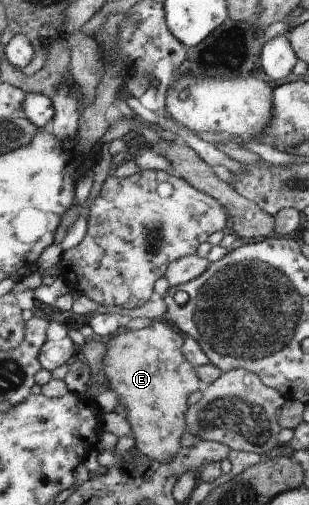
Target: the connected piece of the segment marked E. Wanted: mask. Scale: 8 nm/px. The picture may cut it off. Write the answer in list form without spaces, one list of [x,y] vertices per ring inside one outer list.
[[[165,319],[153,320],[151,326],[129,330],[124,328],[119,333],[105,339],[106,351],[97,364],[103,364],[105,381],[116,393],[119,404],[126,410],[126,418],[134,433],[135,445],[154,460],[168,462],[182,448],[181,437],[187,431],[189,397],[201,389],[201,378],[196,368],[184,354],[186,336]]]

